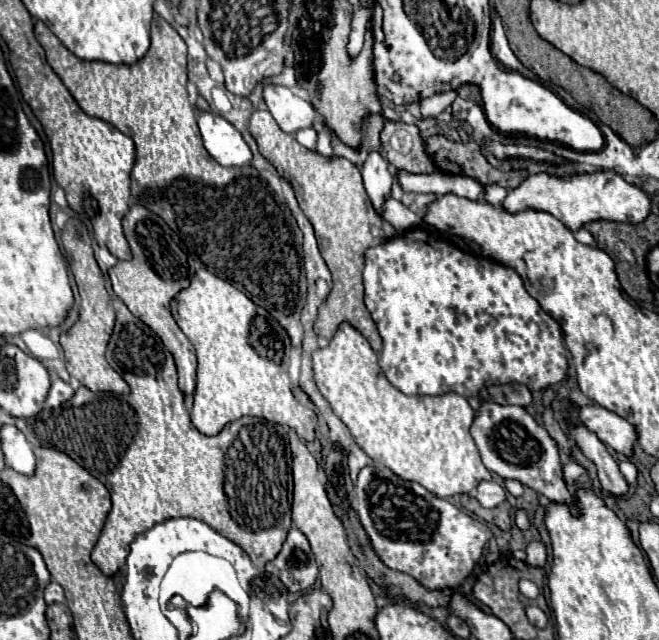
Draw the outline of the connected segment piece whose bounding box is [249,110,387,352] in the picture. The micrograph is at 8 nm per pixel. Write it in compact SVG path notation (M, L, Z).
M253 110L249 132L257 140L259 152L277 168L279 174L283 172L283 178L287 178L289 184L293 186L303 214L315 228L321 256L327 262L333 276L331 294L319 306L319 316L315 320L315 334L331 340L339 324L349 322L369 340L375 352L381 352L381 336L377 332L377 326L369 310L363 304L361 272L363 272L363 252L369 246L377 246L379 242L387 240L387 236L385 232L381 232L385 220L375 212L363 188L359 168L345 158L327 160L321 154L303 148L295 140L295 136L283 132L275 124L273 116L267 110Z

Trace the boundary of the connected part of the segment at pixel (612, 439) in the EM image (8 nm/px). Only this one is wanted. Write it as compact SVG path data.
M599 404L593 406L581 406L579 422L587 426L587 430L595 432L599 440L607 446L611 446L615 452L621 452L625 456L631 456L631 448L635 444L635 428L625 418L601 408Z

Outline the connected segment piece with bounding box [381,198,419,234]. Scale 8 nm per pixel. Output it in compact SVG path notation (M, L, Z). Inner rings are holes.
M393 198L383 200L381 212L383 212L383 218L387 222L391 222L399 234L413 228L415 224L419 224L419 216L415 212L411 212L409 208L405 208L401 202L393 200Z

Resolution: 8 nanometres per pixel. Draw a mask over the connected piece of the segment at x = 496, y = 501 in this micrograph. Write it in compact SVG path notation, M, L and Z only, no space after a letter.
M481 482L477 486L475 498L483 508L495 508L505 500L505 488L499 482Z

